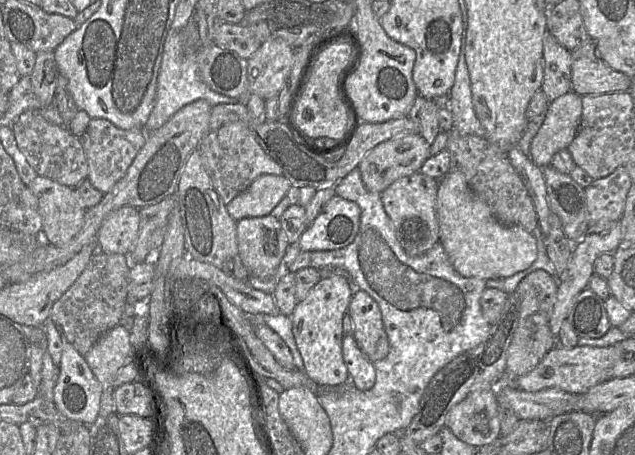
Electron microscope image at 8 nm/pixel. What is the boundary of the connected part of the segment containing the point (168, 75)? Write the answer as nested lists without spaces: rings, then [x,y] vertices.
[[[170,28],[164,44],[155,103],[144,126],[144,131],[153,131],[161,127],[182,107],[197,100],[205,100],[212,106],[216,104],[238,103],[234,98],[213,91],[199,79],[194,56],[187,56],[184,52],[182,30]]]

